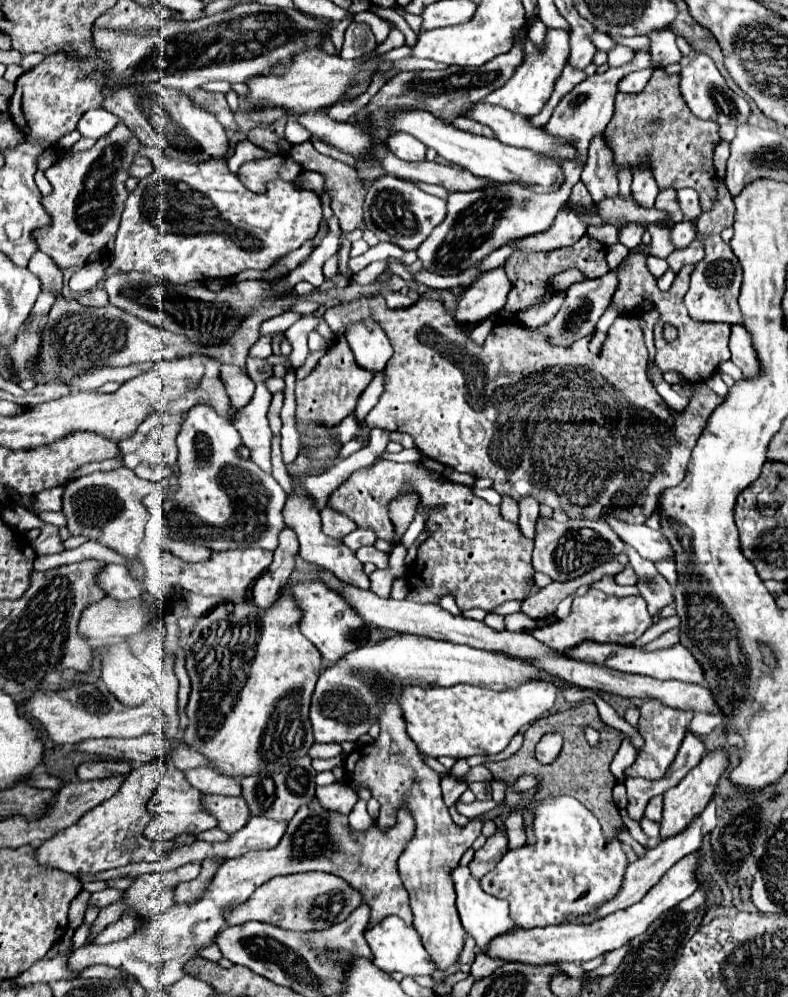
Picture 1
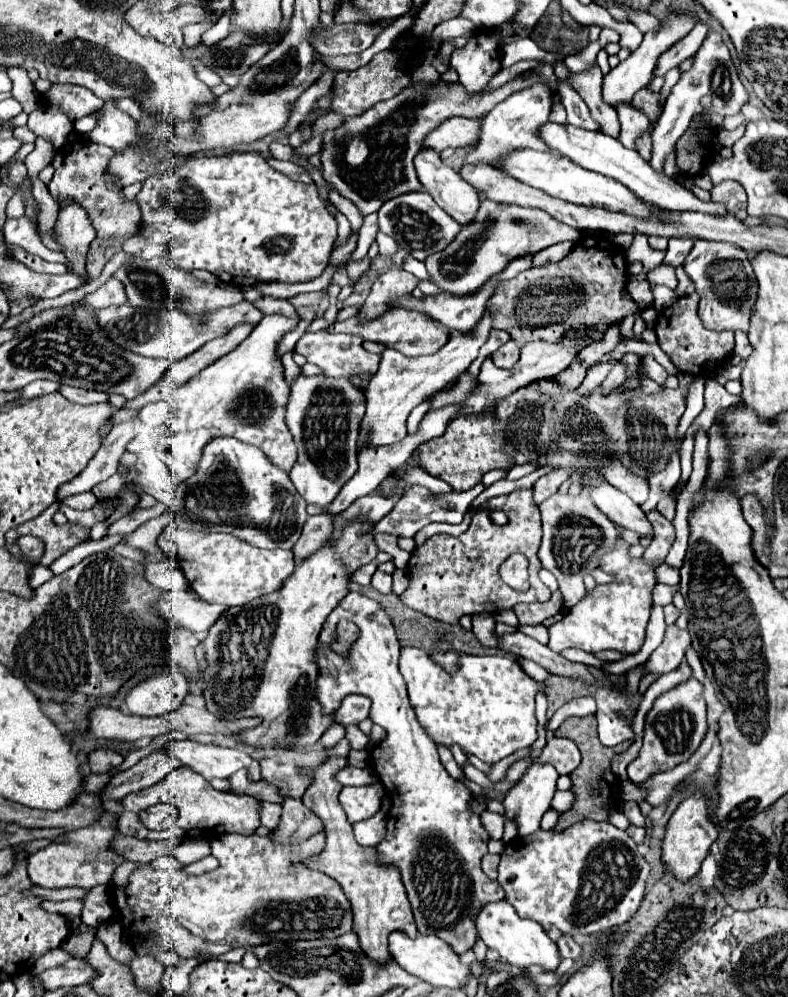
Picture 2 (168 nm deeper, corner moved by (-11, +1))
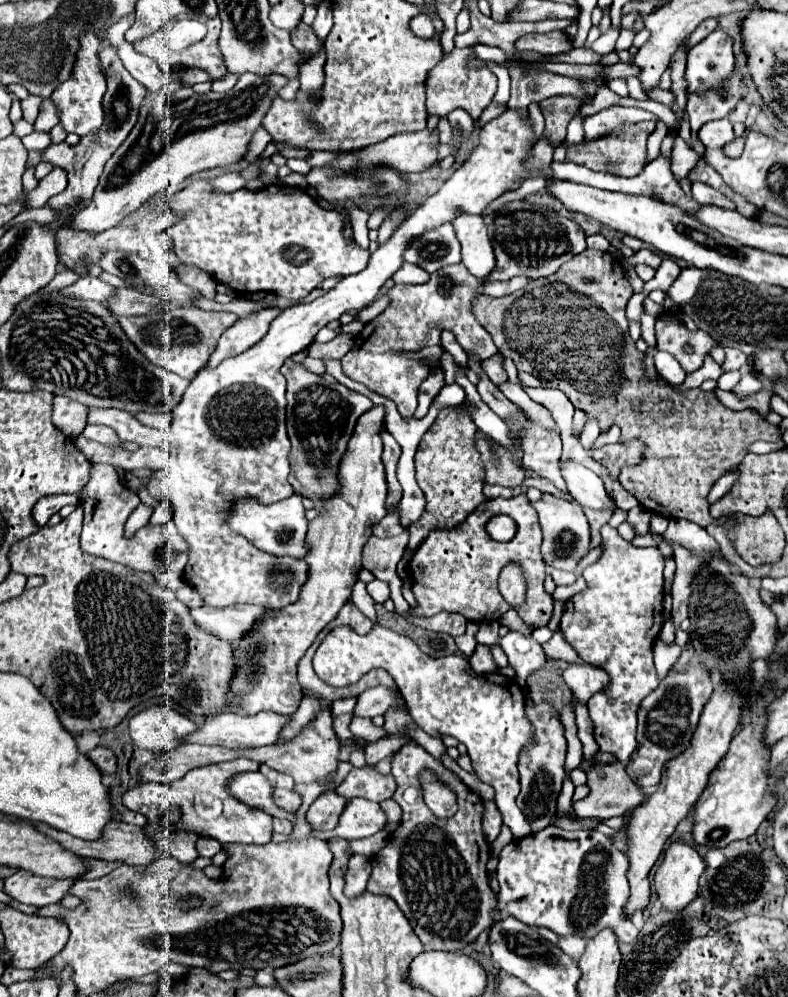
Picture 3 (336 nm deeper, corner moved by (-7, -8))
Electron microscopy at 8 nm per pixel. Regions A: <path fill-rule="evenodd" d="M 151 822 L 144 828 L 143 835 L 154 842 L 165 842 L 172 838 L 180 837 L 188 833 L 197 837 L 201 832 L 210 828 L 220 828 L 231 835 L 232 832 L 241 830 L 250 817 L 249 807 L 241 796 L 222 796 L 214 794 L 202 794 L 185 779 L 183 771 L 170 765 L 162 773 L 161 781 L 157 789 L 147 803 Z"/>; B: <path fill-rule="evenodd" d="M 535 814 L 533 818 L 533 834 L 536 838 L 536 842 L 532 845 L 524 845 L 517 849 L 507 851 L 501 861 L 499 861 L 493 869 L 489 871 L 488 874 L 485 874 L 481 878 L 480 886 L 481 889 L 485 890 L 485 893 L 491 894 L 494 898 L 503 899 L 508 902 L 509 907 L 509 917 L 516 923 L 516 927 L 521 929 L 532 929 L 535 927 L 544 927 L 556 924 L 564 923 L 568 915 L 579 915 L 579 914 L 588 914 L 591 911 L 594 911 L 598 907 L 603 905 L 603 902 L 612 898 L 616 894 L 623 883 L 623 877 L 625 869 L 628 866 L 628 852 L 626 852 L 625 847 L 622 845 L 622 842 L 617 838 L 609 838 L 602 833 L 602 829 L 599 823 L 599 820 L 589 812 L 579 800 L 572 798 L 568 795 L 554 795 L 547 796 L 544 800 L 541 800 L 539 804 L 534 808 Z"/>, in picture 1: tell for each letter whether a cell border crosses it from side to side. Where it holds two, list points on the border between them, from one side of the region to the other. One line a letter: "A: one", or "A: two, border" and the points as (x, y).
A: two, border (204, 794), (201, 797), (201, 804), (216, 819), (216, 826)
B: one

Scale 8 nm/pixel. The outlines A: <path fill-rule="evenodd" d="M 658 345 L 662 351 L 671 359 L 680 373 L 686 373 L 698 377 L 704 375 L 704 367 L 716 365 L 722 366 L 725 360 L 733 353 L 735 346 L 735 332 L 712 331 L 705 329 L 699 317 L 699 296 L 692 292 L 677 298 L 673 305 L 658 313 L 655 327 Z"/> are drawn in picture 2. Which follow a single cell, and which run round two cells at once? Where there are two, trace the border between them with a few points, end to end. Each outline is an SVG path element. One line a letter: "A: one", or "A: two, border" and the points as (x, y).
A: one

